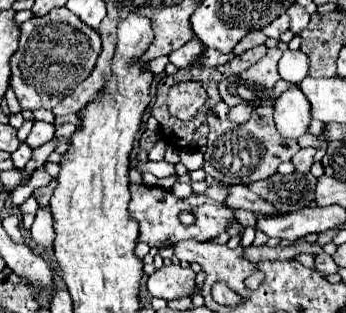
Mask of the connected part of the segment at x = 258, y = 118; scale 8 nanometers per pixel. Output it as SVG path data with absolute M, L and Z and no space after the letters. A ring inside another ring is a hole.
M217 103L213 109L207 111L207 151L205 151L205 165L203 171L207 179L219 181L223 185L249 185L253 181L267 179L277 173L279 163L291 161L291 157L301 149L295 139L285 139L279 135L273 123L273 107L257 107L251 113L251 119L243 125L235 125L227 119L227 105Z

